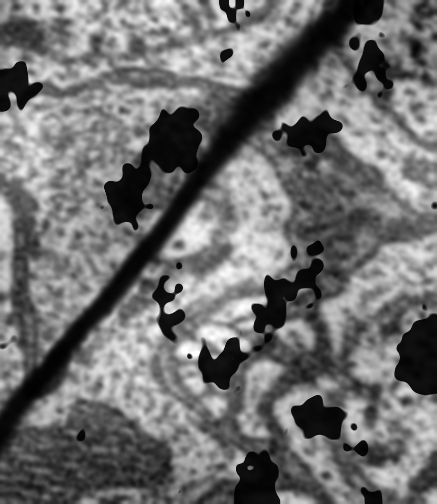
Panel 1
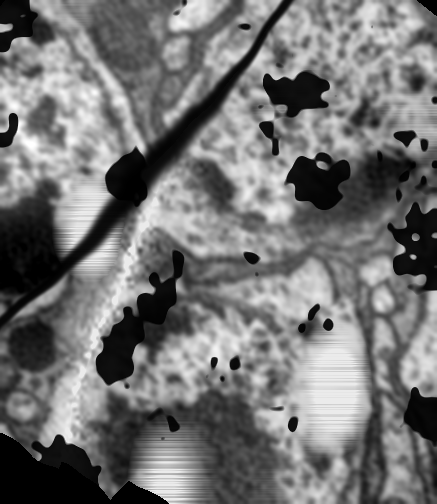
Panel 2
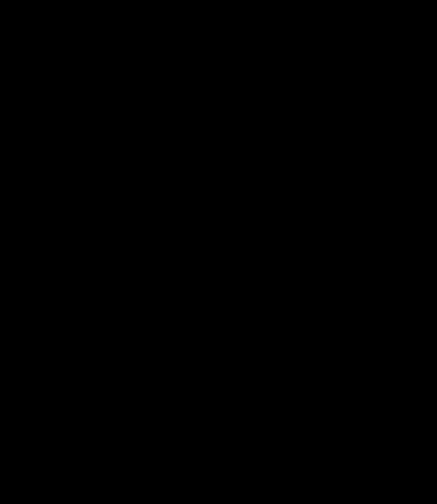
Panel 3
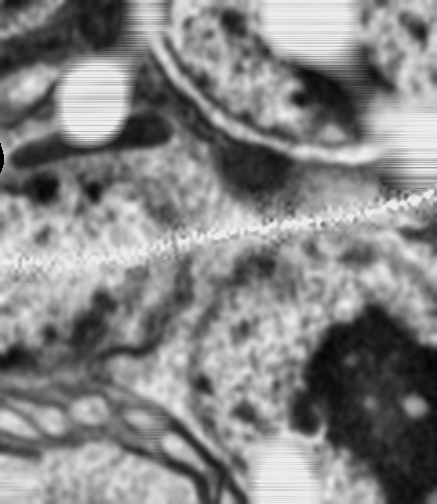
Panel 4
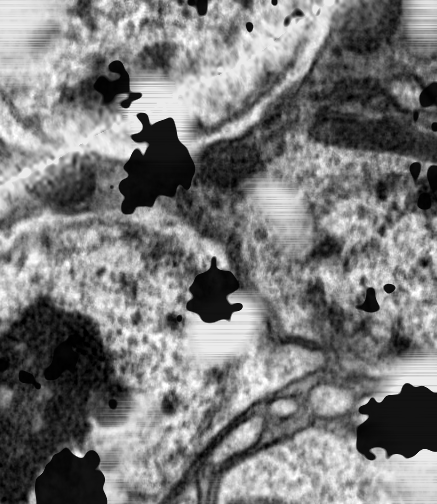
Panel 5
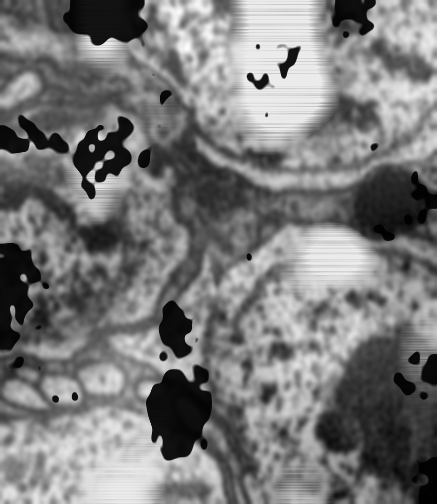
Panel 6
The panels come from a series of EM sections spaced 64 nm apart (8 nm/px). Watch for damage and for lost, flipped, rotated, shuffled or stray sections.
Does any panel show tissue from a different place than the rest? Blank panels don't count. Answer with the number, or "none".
1

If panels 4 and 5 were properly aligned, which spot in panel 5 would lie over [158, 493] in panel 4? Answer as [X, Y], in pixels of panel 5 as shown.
[257, 485]

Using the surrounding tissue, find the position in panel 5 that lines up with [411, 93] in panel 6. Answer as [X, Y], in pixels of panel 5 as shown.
[21, 76]

